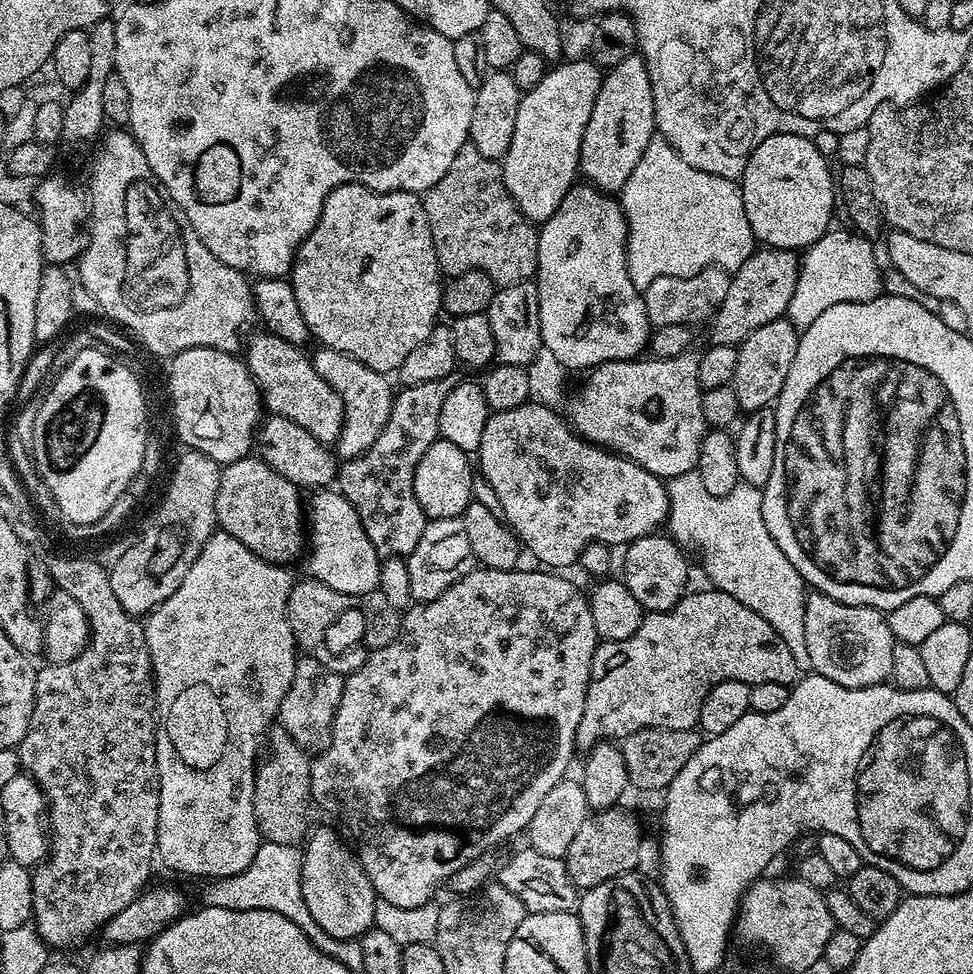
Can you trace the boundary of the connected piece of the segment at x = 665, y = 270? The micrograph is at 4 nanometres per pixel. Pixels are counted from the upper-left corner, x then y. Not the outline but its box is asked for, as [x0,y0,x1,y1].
[618,134,757,290]

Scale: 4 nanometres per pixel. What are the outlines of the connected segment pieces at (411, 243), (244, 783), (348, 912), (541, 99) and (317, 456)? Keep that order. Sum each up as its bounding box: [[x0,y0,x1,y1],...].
[[290,184,442,373],[143,530,298,878],[302,827,378,940],[502,59,602,222],[254,415,338,490]]

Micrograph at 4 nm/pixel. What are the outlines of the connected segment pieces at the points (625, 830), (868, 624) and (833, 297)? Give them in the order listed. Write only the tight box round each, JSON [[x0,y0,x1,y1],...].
[[562,806,640,889],[804,590,896,688],[786,230,885,330]]

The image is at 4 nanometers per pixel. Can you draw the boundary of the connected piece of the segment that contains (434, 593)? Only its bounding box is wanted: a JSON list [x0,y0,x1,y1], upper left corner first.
[406,516,477,602]

